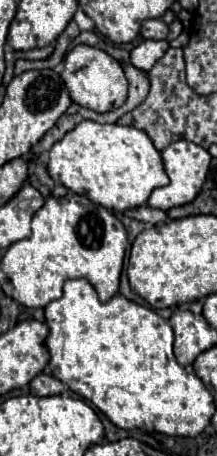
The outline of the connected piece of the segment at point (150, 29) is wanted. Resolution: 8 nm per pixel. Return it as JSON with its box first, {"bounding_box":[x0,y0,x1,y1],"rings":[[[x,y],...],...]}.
{"bounding_box":[142,18,168,40],"rings":[[[150,18],[142,22],[142,36],[152,40],[164,40],[168,36],[168,26],[162,18]]]}

